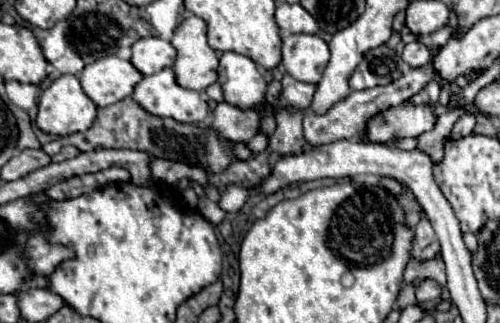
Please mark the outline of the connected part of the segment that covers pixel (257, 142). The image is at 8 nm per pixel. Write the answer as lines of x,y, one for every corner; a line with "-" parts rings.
259,132
255,138
251,138
251,140
247,142
247,146
253,150
253,156
259,154
259,152
263,152
263,150
267,148
267,134
265,134
265,132

